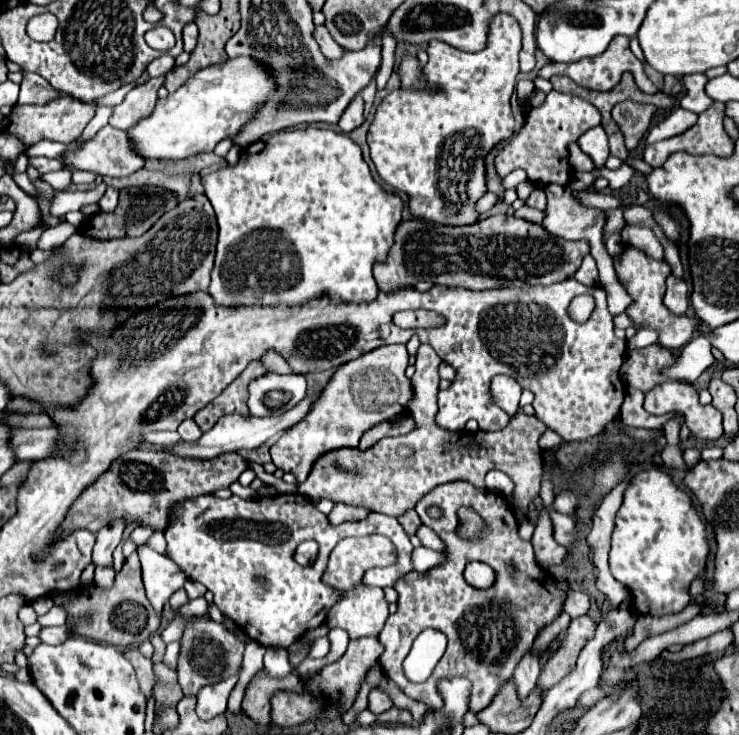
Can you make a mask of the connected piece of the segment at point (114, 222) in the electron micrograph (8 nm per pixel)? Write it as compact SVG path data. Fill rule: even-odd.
M128 187L128 189L120 189L120 201L118 207L112 213L96 213L92 217L88 217L82 225L82 231L88 237L94 239L122 239L122 237L140 237L144 231L148 231L158 219L160 215L164 215L166 211L170 211L176 205L176 197L162 189L162 187Z

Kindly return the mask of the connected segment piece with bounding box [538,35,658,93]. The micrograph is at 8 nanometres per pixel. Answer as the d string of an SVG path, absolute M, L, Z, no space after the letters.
M616 35L616 37L610 41L610 45L608 45L608 49L606 49L604 53L600 53L600 55L596 55L596 57L588 57L588 59L584 59L584 61L576 61L576 63L572 63L572 65L544 65L544 67L538 71L538 77L550 79L552 75L566 75L566 77L570 77L572 81L576 81L580 87L594 89L594 91L610 91L612 87L618 85L618 81L620 81L620 77L622 77L624 71L632 71L634 83L636 83L636 87L638 87L640 91L644 91L644 93L656 93L656 91L658 91L656 85L646 77L642 63L640 63L640 61L634 57L634 53L630 51L630 39L632 39L632 37Z

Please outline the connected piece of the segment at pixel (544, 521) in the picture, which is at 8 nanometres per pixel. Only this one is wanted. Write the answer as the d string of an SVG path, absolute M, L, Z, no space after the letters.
M540 511L534 535L532 535L532 547L536 553L536 561L542 569L548 569L550 565L562 563L566 549L558 545L552 537L552 523L548 521L548 511Z

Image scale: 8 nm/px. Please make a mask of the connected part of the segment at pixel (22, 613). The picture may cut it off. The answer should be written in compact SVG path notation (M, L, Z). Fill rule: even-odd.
M25 604L19 611L18 617L24 626L37 622L38 616L31 604Z

